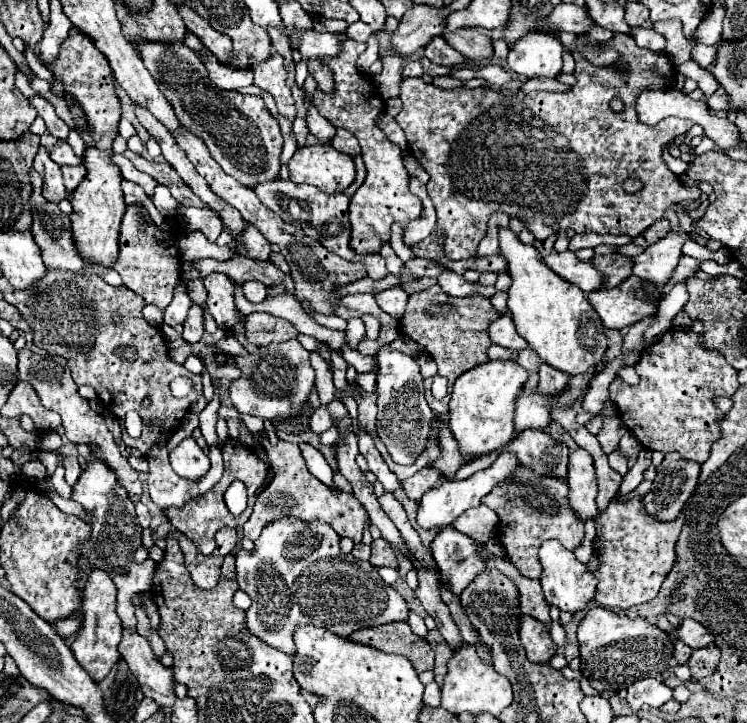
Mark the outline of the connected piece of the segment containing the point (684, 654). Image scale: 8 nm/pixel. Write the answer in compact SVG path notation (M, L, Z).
M675 643L675 653L673 653L673 657L677 659L677 663L679 665L685 665L687 661L689 661L689 657L691 657L691 653L693 653L693 649L691 647L687 647L685 643Z

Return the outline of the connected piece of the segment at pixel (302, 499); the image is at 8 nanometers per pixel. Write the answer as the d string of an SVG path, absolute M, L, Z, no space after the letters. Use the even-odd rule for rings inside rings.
M263 439L263 447L267 453L267 461L271 465L271 473L273 479L271 483L259 493L255 507L253 507L253 515L251 519L243 525L243 535L251 541L257 541L263 527L267 523L271 523L273 519L279 517L299 517L299 519L323 519L329 525L333 525L333 529L337 531L337 535L341 537L351 537L355 544L361 543L361 533L363 533L363 525L367 519L367 511L363 509L363 505L355 499L355 495L349 493L335 493L329 487L325 487L321 481L317 481L305 467L305 461L301 457L301 451L297 445L287 443L287 441L279 441L275 447L269 445L267 439Z

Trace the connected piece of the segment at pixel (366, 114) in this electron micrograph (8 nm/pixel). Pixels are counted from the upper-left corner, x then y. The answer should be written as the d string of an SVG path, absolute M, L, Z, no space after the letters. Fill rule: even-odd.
M343 41L341 53L335 59L327 59L327 65L335 73L335 93L323 93L321 89L315 91L315 107L319 113L333 125L343 127L349 133L353 133L361 145L361 157L367 167L367 179L365 183L355 191L351 197L349 207L349 221L351 221L351 249L359 255L367 253L379 253L383 243L389 243L391 239L391 225L399 223L401 227L407 227L407 223L419 219L423 215L423 205L417 195L409 191L409 175L401 159L401 151L395 143L389 143L389 139L383 135L383 131L377 129L375 119L383 113L385 105L383 99L373 83L373 79L357 69L357 57L367 49L365 43L357 41Z

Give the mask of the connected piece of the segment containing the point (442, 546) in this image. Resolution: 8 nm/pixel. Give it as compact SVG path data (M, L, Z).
M455 527L441 529L430 545L437 567L443 571L443 579L451 583L451 591L457 595L461 595L471 579L485 569L485 563L475 553L477 547L485 547L493 557L505 555L505 549L497 539L489 539L489 543L475 543Z

